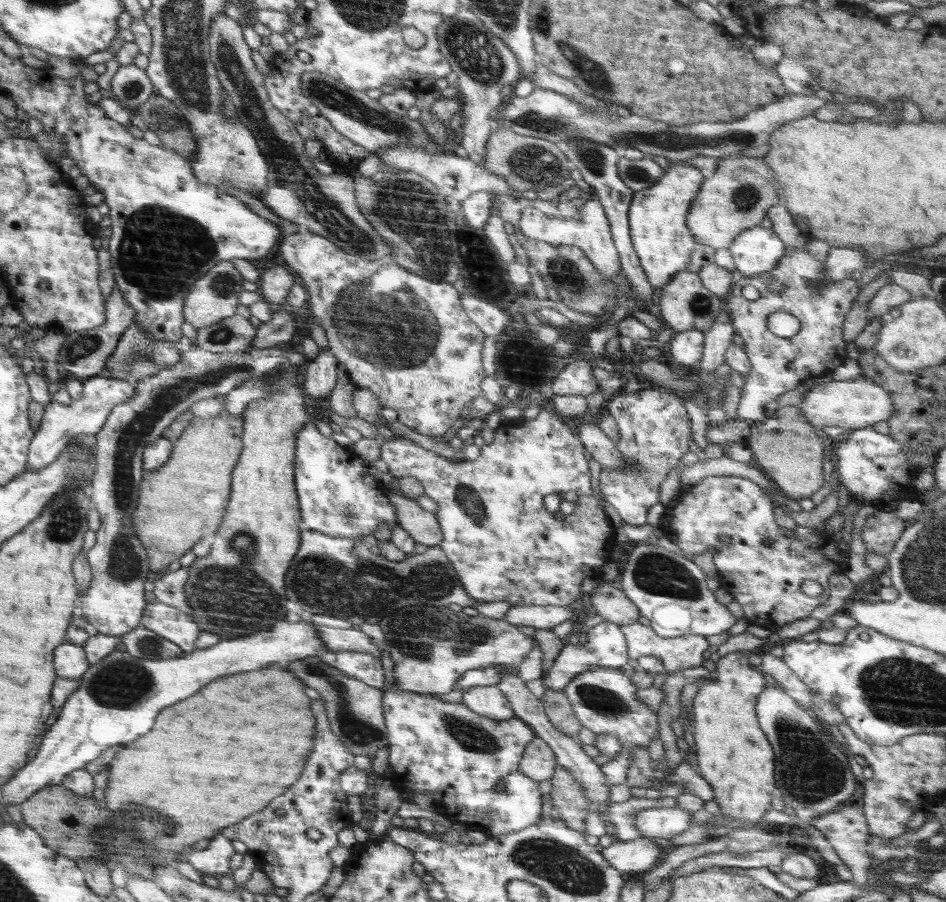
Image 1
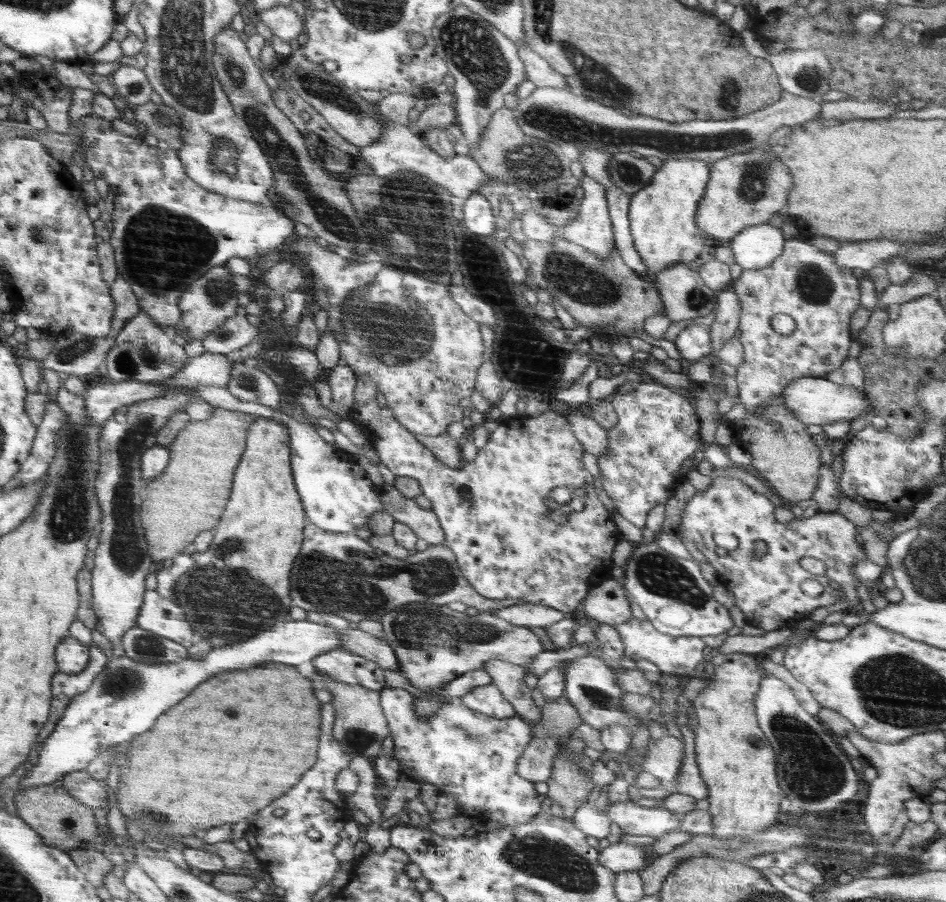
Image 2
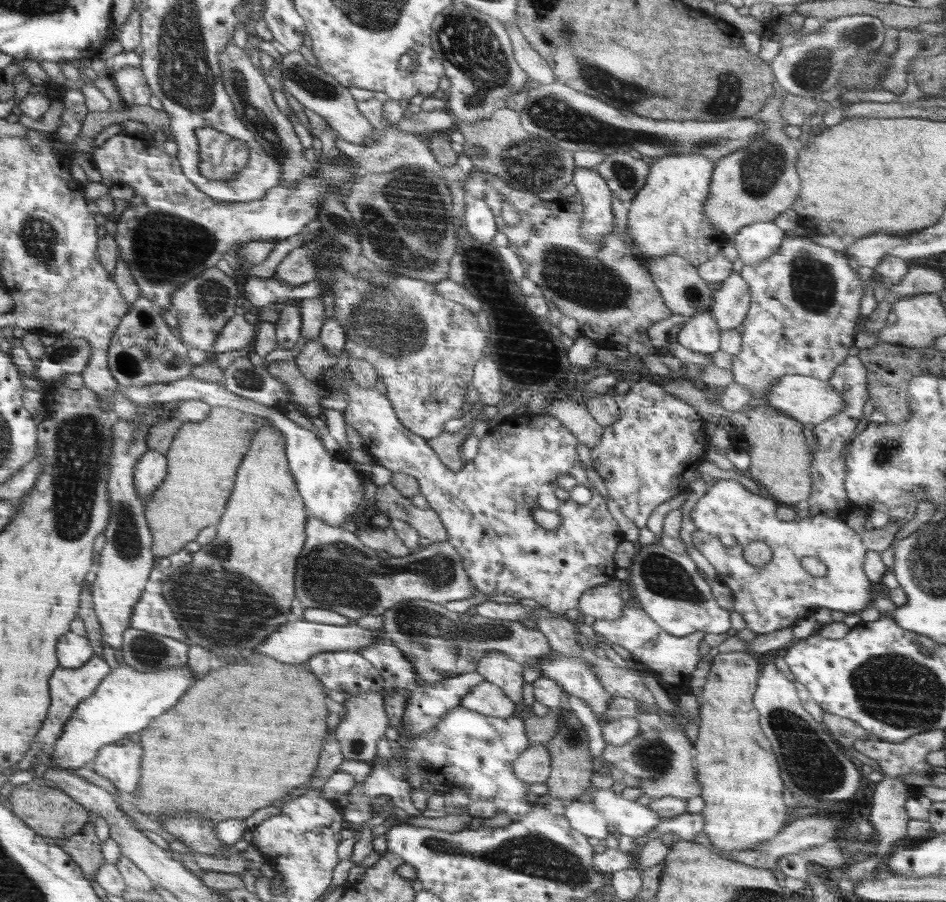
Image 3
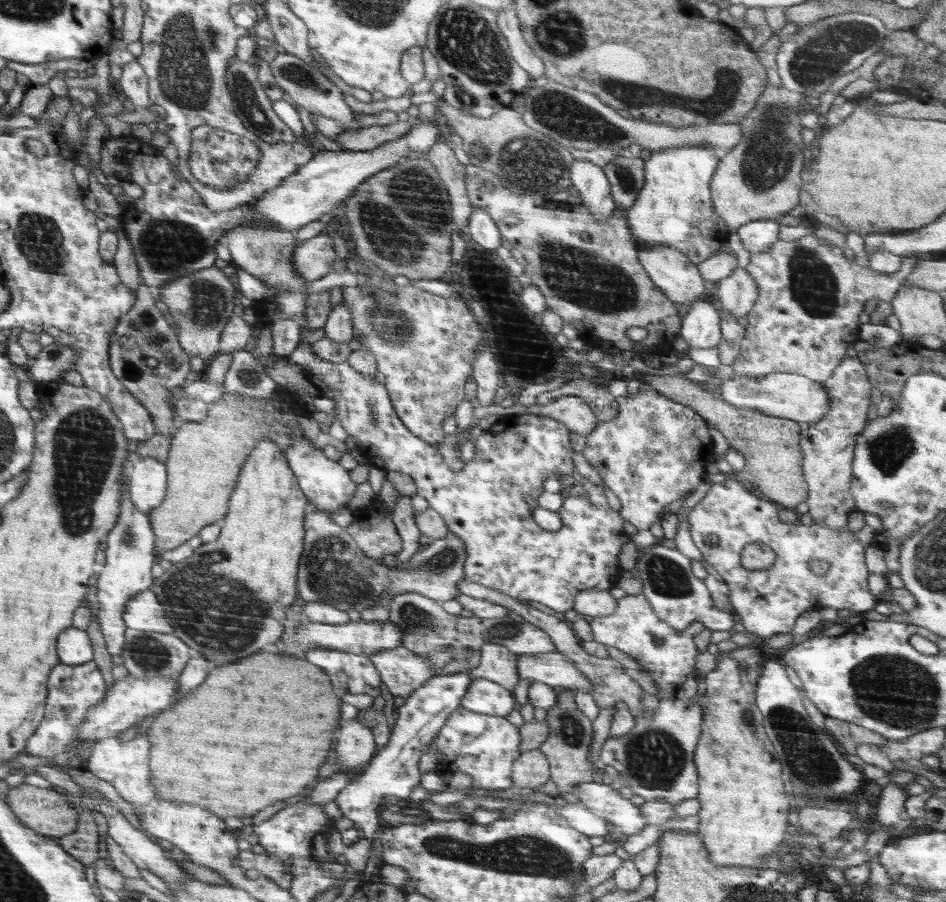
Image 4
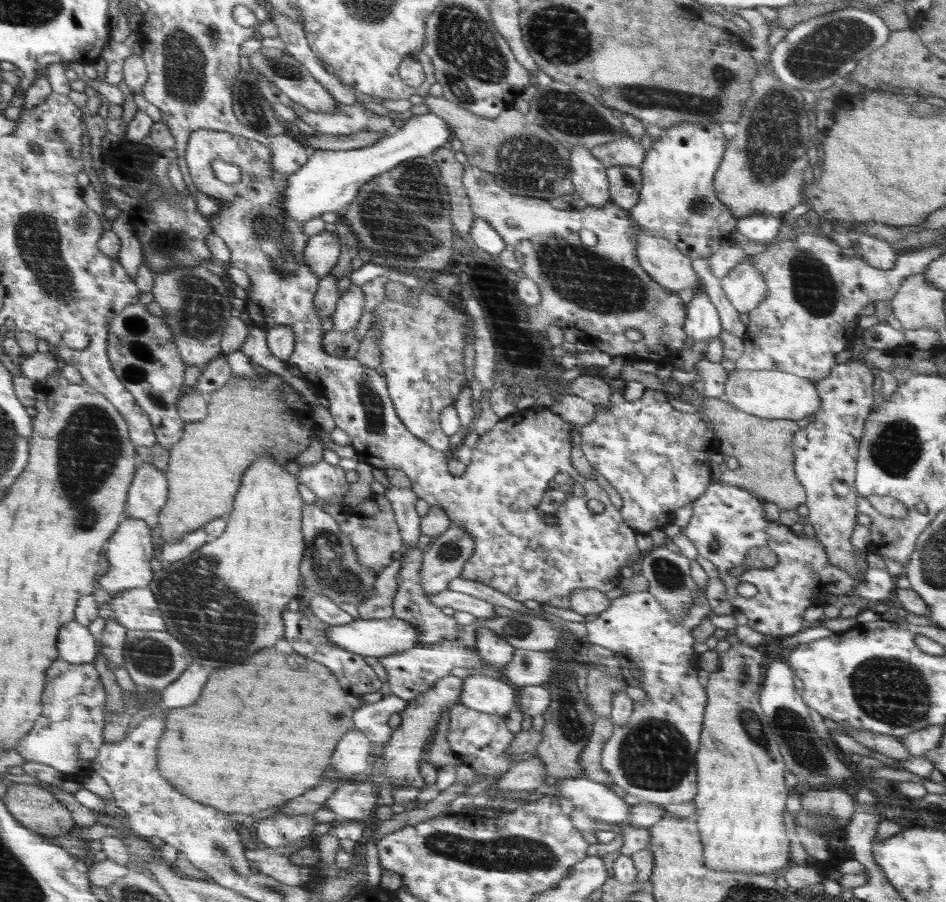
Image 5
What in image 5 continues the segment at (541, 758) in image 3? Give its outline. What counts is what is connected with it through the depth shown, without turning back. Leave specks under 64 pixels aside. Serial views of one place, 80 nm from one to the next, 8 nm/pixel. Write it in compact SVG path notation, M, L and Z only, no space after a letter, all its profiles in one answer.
M540 758L518 761L503 774L496 787L504 791L515 790L522 793L533 792L544 780L545 766Z

